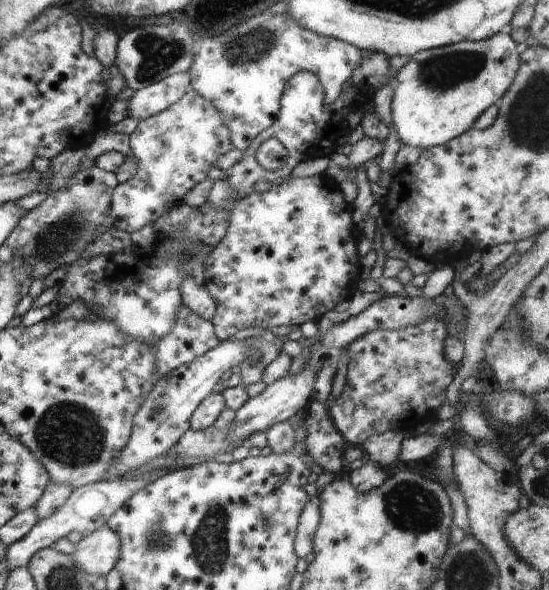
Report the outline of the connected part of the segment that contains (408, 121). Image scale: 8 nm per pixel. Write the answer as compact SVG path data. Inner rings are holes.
M502 30L481 41L462 41L459 45L423 50L410 56L409 61L398 71L391 99L391 119L401 143L411 147L432 148L445 145L471 128L481 113L499 103L513 85L521 65L517 45L509 32Z

